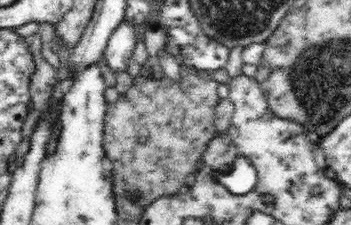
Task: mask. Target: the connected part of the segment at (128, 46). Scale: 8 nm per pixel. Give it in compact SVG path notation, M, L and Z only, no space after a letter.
M122 21L115 28L103 50L102 59L105 60L107 67L114 72L125 70L128 60L132 56L132 51L136 48L136 37L131 24Z

